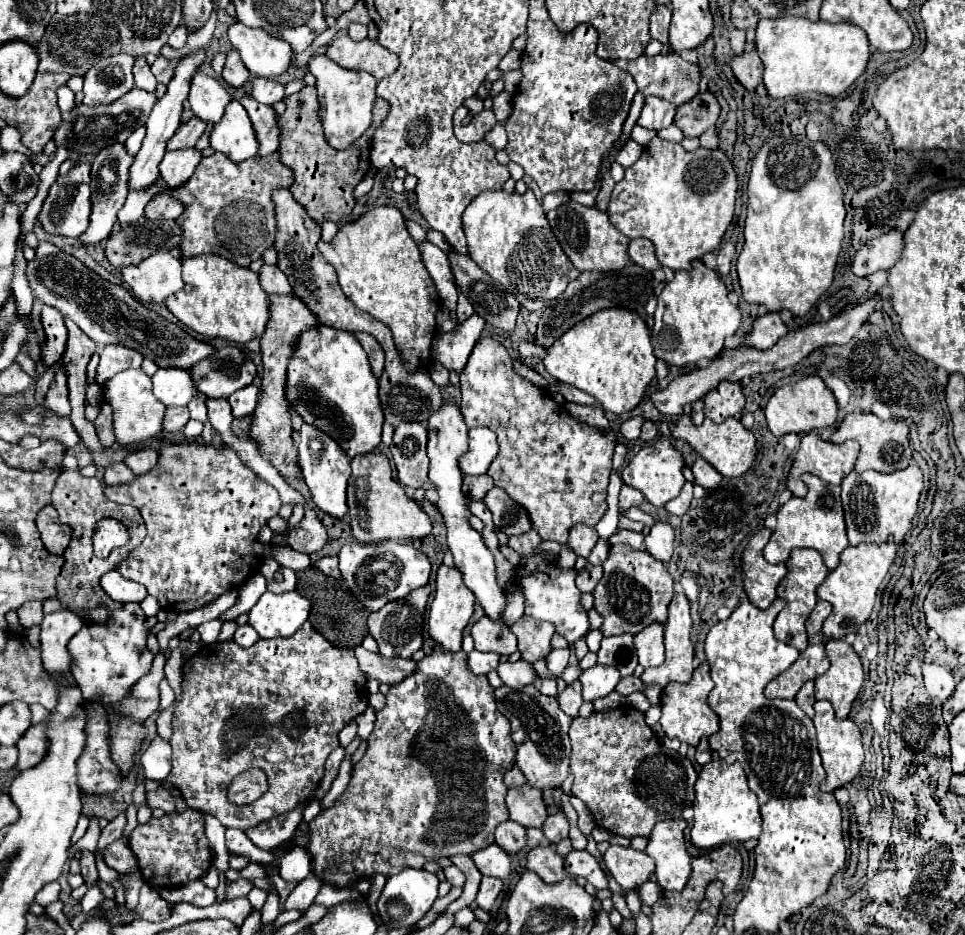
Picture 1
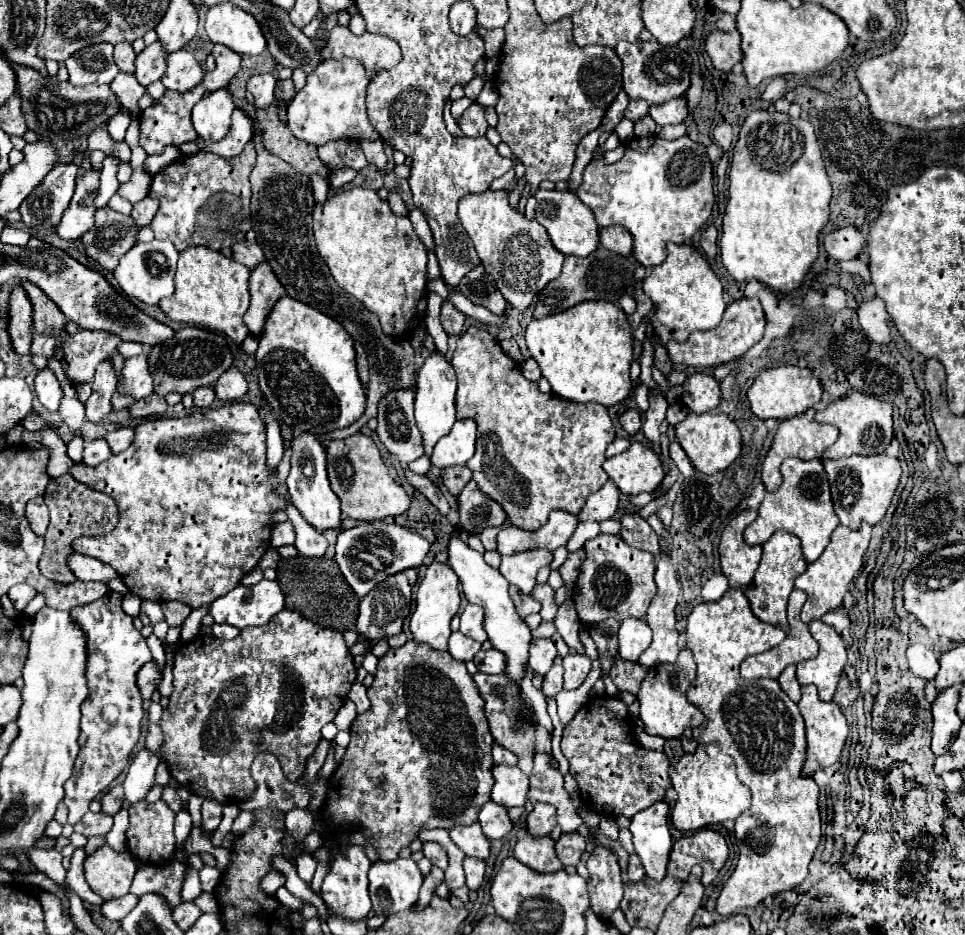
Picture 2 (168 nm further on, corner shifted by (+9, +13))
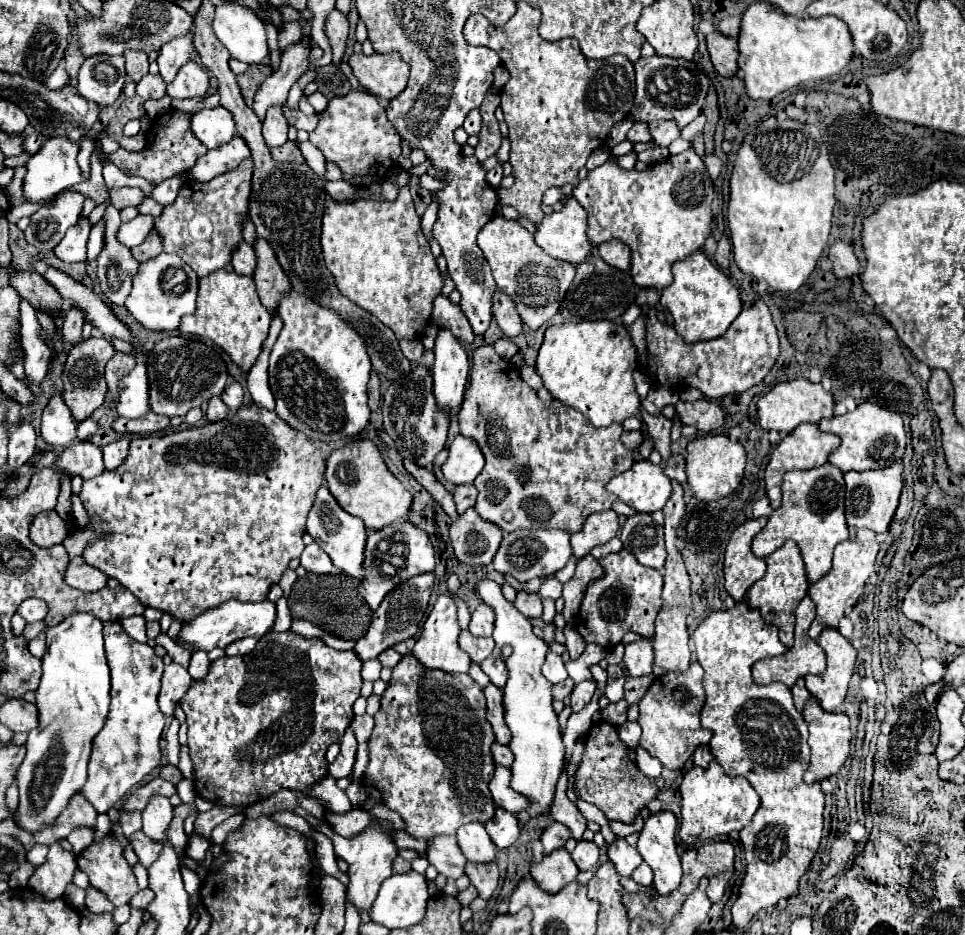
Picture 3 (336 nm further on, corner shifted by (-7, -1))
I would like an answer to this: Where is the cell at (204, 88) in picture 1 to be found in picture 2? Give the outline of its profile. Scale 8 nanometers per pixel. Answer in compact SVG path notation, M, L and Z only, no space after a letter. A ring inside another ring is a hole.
M178 50L178 52L168 54L166 64L168 64L168 68L166 68L164 76L160 78L160 82L170 90L188 92L196 84L200 84L200 80L204 78L202 66L186 50Z

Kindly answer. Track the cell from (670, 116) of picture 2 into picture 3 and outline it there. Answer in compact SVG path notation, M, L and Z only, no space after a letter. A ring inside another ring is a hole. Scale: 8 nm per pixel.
M650 122L650 134L652 134L652 140L658 144L658 146L668 146L670 142L674 142L676 138L680 138L682 130L676 126L676 122Z

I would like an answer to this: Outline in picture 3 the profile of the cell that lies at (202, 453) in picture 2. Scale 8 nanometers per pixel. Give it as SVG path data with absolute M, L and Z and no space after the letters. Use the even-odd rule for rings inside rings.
M258 404L242 406L236 414L228 416L220 422L200 426L200 428L180 430L180 432L172 432L172 434L164 434L164 436L136 438L130 442L130 454L120 468L116 468L112 472L104 472L102 476L96 476L92 480L84 480L84 484L82 484L80 498L84 502L84 508L90 514L98 514L102 520L108 522L108 528L106 528L108 538L88 544L82 558L90 566L100 568L106 576L116 578L144 606L168 612L184 622L188 622L188 618L196 618L196 614L204 614L204 610L210 610L212 606L220 606L220 602L228 602L228 600L262 602L262 600L266 600L270 586L276 584L280 580L282 572L288 568L288 562L292 558L300 558L300 554L304 550L302 534L306 530L306 516L312 508L316 490L322 484L320 468L322 468L322 476L324 476L322 452L318 448L314 448L314 444L308 438L304 438L304 434L292 430L282 418L278 418L276 412L270 412Z

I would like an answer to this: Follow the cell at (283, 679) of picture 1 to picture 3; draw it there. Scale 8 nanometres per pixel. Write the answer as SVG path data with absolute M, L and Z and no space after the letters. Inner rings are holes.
M292 630L270 632L246 656L224 656L210 664L202 680L194 680L182 698L188 722L188 748L194 764L194 792L214 806L248 808L274 790L304 790L328 774L326 750L350 726L352 704L362 688L362 662L354 652L326 646L320 638L304 638Z

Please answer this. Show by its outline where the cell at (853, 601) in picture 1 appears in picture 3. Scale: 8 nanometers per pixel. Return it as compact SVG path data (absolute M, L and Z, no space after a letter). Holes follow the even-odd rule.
M858 530L856 540L846 540L836 546L832 570L826 576L822 576L818 582L810 584L810 590L808 590L808 596L816 604L816 618L808 630L812 640L816 640L824 628L838 628L838 622L844 618L846 608L856 606L858 598L864 592L866 580L874 572L878 550L880 550L880 544L872 530Z

